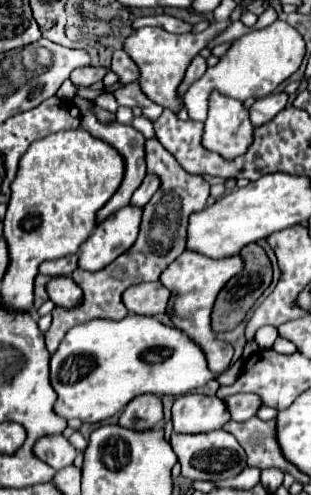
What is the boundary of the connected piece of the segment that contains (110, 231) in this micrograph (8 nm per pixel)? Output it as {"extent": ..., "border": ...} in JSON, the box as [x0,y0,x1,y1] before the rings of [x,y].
{"extent":[77,206,141,272],"border":[[[123,206],[101,222],[91,234],[89,242],[79,250],[77,266],[89,272],[103,270],[119,254],[129,250],[137,238],[141,222],[141,208]]]}

